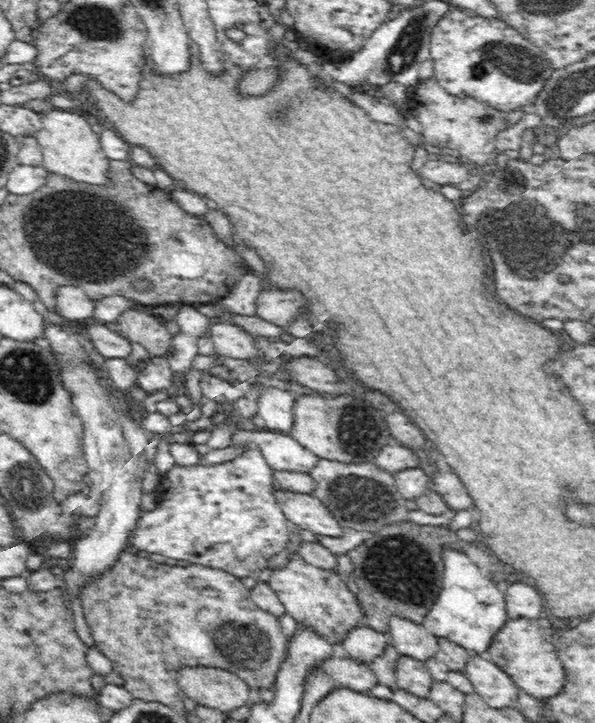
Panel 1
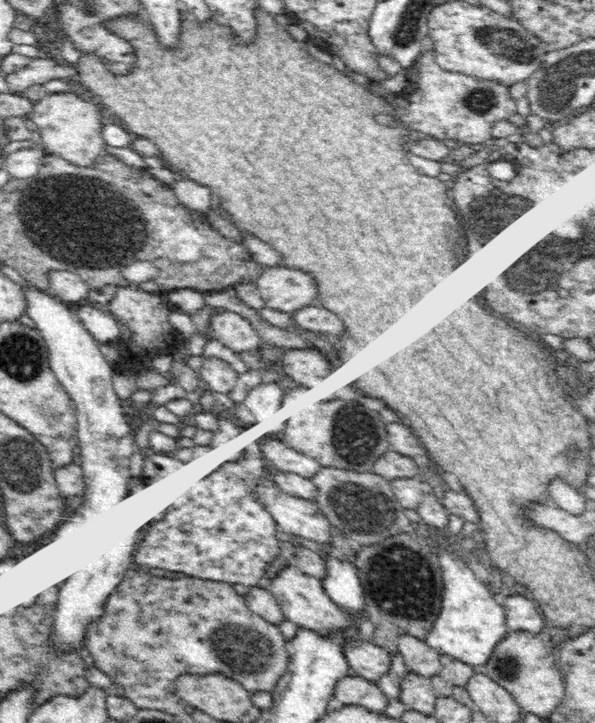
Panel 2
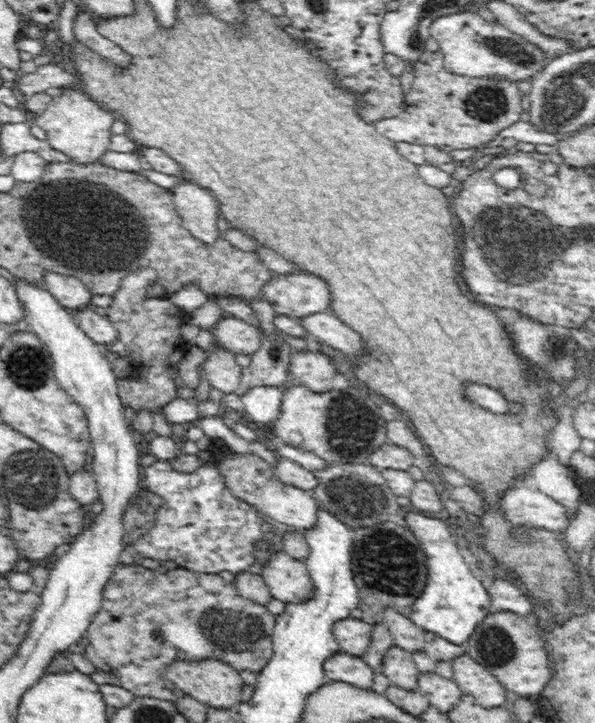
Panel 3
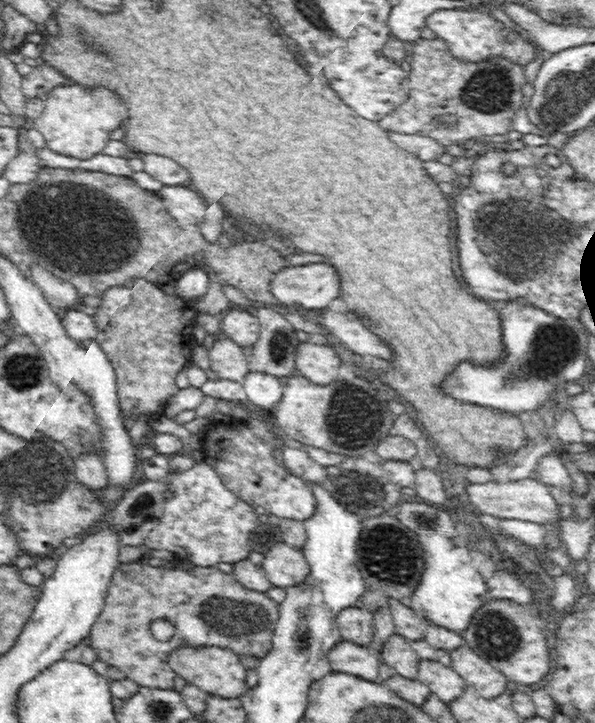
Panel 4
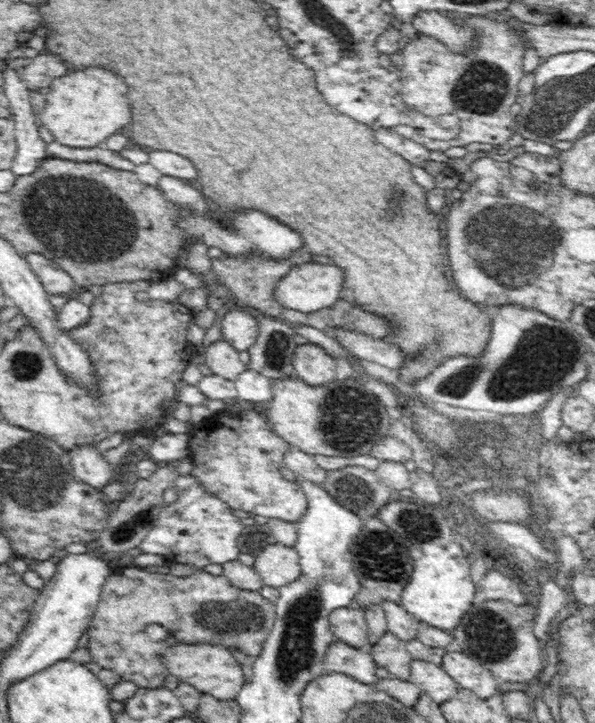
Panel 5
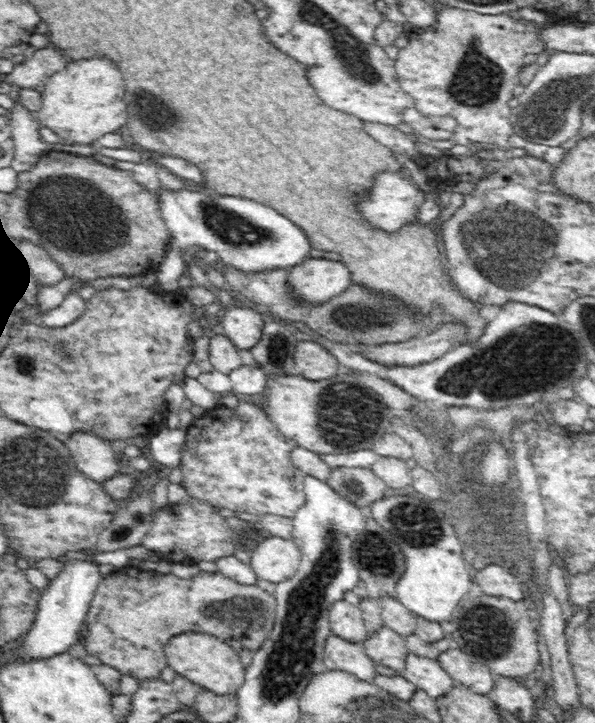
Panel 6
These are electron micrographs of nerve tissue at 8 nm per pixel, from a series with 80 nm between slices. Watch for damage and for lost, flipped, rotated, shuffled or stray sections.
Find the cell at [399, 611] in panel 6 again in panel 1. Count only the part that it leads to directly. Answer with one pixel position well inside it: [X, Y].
[412, 639]

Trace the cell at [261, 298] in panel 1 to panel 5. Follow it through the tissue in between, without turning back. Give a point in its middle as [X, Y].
[310, 288]

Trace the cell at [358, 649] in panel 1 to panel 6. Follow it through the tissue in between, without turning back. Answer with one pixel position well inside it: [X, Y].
[347, 622]

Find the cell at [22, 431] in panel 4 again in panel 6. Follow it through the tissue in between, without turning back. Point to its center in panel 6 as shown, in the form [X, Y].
[108, 373]

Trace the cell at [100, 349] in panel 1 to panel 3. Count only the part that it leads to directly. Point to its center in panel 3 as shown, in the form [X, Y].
[101, 330]

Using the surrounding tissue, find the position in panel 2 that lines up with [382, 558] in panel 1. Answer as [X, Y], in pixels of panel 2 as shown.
[386, 577]

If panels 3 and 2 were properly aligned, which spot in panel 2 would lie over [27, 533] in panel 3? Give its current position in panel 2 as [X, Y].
[15, 516]

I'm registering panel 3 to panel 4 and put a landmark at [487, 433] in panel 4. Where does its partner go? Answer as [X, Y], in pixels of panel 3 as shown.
[483, 438]

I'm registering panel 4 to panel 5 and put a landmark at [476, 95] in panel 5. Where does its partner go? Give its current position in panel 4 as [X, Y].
[480, 90]

